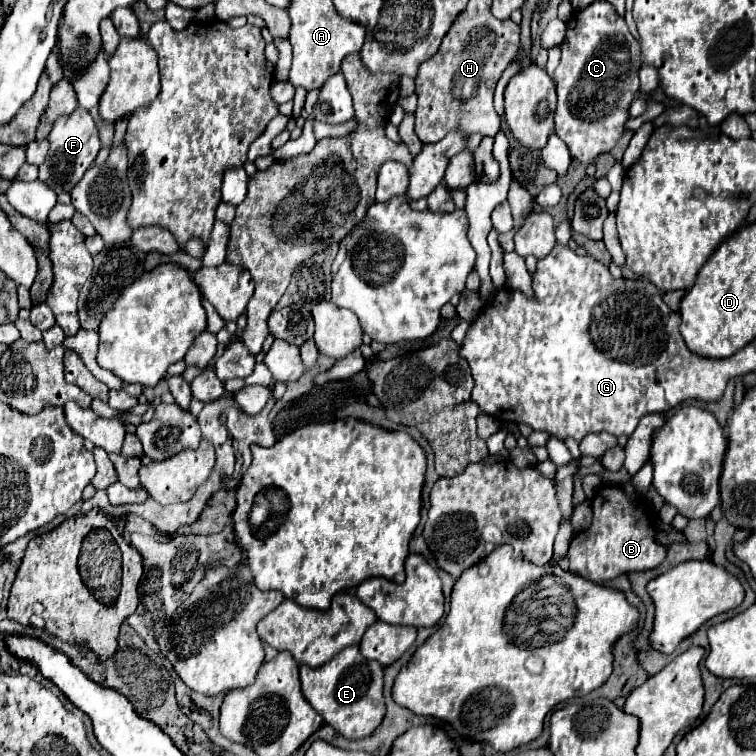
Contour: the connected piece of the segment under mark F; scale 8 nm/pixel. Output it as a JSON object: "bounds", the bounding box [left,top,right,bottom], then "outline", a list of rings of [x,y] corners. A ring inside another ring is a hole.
{"bounds":[40,108,100,190],"outline":[[[76,108],[68,116],[60,116],[50,132],[50,152],[44,164],[40,166],[40,176],[44,182],[48,182],[54,190],[72,190],[76,182],[84,176],[84,172],[94,164],[96,154],[100,152],[100,138],[98,128],[92,118],[92,114],[84,108]]]}

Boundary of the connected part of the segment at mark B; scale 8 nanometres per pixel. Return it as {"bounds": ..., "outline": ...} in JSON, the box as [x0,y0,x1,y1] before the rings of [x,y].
{"bounds":[570,486,666,584],"outline":[[[603,486],[593,498],[592,508],[592,526],[570,544],[570,572],[600,584],[620,574],[656,568],[666,558],[666,548],[654,540],[653,517],[646,505],[640,508],[620,488]]]}

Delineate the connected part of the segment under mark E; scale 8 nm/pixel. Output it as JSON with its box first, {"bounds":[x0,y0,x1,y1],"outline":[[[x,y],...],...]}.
{"bounds":[300,644,386,738],"outline":[[[356,644],[340,650],[340,654],[336,654],[324,666],[300,666],[302,696],[324,718],[324,722],[330,724],[344,738],[364,738],[380,726],[386,714],[382,684],[382,666],[364,658]]]}

